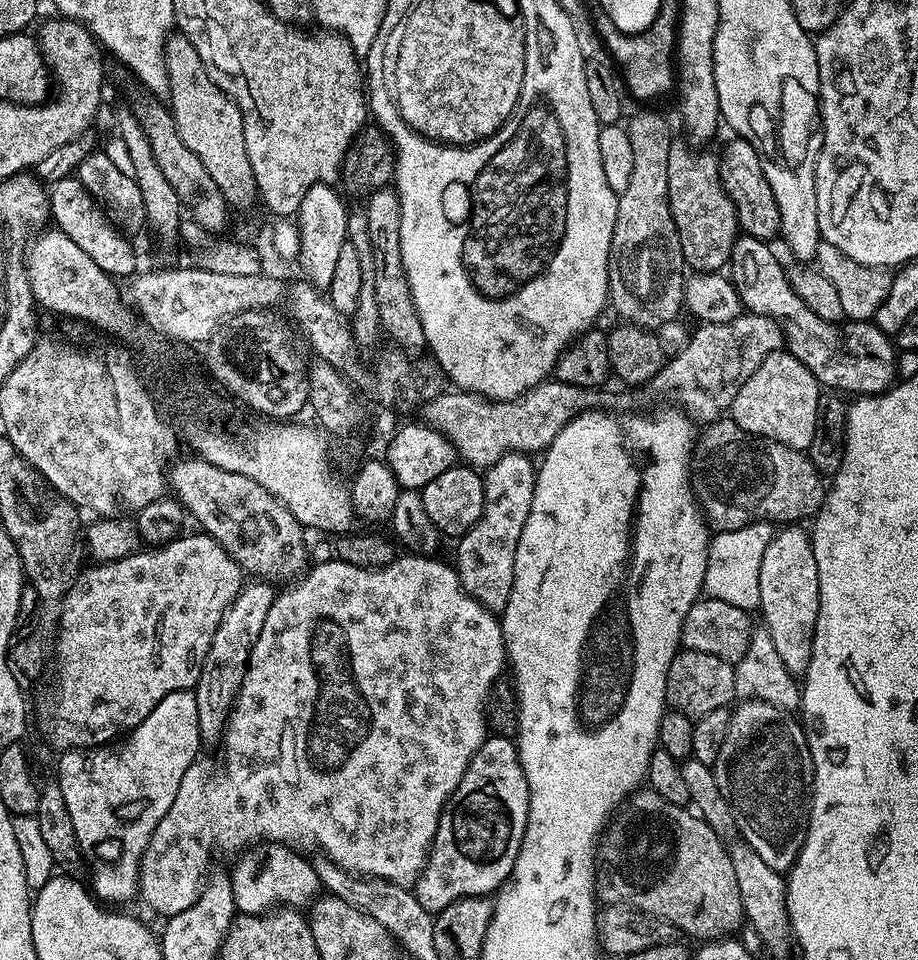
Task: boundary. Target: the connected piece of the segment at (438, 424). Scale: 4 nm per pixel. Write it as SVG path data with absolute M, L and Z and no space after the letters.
M549 378L542 384L527 388L513 400L488 400L474 392L445 390L424 405L422 420L452 443L457 457L465 465L483 470L511 452L543 453L550 442L554 442L562 426L570 423L575 416L589 410L612 407L612 400L604 390L579 388Z

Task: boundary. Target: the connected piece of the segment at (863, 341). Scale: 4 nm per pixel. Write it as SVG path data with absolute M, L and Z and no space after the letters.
M737 235L730 261L730 279L736 285L748 312L770 318L784 333L786 351L825 389L835 390L840 394L856 396L877 396L886 392L897 379L897 349L893 341L875 322L867 320L848 320L841 324L831 324L802 302L794 294L788 281L786 268L780 265L778 257L772 253L773 245L767 240L753 236Z

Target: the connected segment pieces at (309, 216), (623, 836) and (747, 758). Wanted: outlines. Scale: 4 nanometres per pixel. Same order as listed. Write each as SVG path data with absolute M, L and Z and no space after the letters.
M331 183L315 184L306 190L294 217L295 226L300 234L298 263L303 279L313 287L326 290L330 286L330 277L334 274L334 265L342 246L348 243L347 214L349 205L345 197L332 189Z
M644 786L632 793L609 819L607 828L604 829L598 841L598 859L596 861L596 894L605 905L621 904L632 909L637 914L645 917L657 916L657 921L673 924L685 937L698 936L700 940L718 940L731 937L739 933L741 925L745 923L744 911L742 910L742 898L738 894L738 882L734 879L734 864L729 849L724 848L725 841L716 833L705 820L695 811L689 810L683 804L666 802L662 794L652 791Z
M741 699L731 709L726 738L722 738L718 758L712 765L712 773L718 782L718 790L722 790L734 814L739 839L750 845L758 858L762 858L762 862L770 866L770 870L787 873L804 844L808 806L812 795L812 755L808 749L803 723L793 713L785 712L783 708L765 700Z

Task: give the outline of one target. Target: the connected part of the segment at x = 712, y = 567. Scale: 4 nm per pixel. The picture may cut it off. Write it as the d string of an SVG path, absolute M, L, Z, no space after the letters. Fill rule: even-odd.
M757 522L738 530L716 532L708 542L703 591L711 599L730 602L730 606L745 610L759 609L758 570L762 570L762 554L766 554L766 546L772 540L773 531L771 523Z

